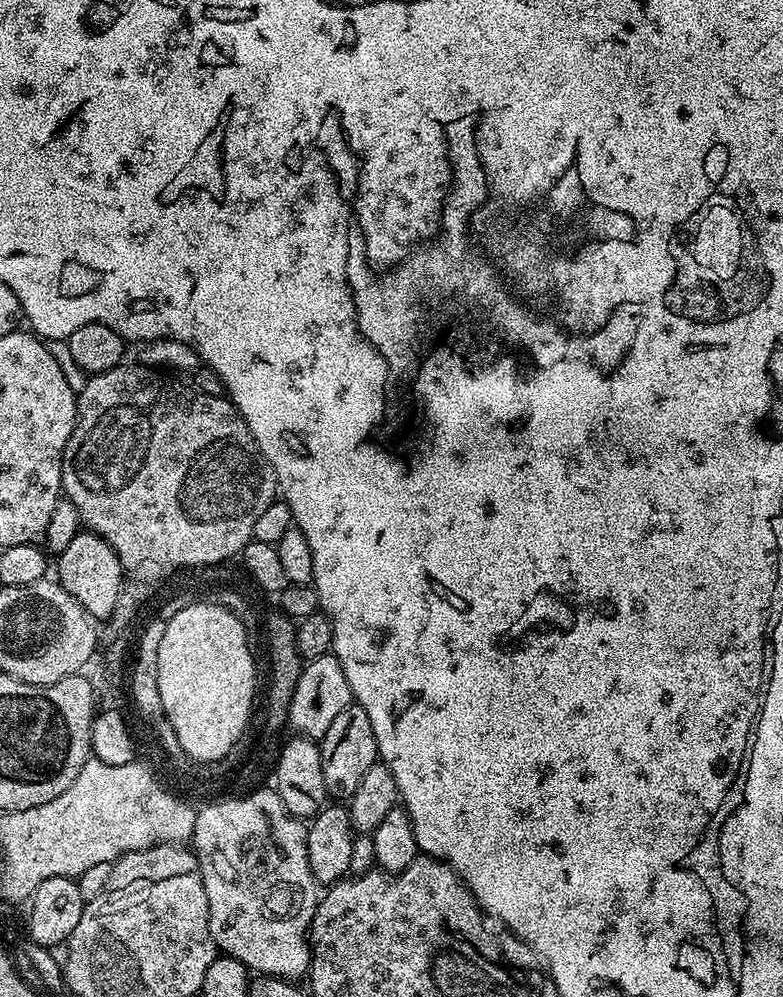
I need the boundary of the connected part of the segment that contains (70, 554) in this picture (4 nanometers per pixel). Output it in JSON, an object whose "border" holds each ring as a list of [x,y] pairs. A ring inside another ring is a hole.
{"border":[[[81,530],[66,546],[66,550],[58,553],[54,568],[60,571],[58,583],[69,592],[75,600],[88,611],[88,615],[97,622],[107,621],[119,600],[121,585],[125,581],[125,574],[116,551],[98,534]]]}

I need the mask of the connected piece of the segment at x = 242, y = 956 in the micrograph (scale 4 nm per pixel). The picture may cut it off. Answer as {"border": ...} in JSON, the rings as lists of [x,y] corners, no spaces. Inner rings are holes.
{"border":[[[255,790],[247,795],[233,795],[233,800],[216,798],[203,809],[197,811],[194,830],[192,831],[191,847],[196,853],[200,869],[202,870],[202,882],[206,886],[206,902],[208,903],[208,921],[210,922],[210,934],[214,938],[217,949],[223,955],[232,956],[238,962],[242,962],[253,973],[266,976],[279,976],[281,978],[303,977],[308,971],[308,965],[312,963],[312,950],[310,947],[310,929],[312,919],[316,913],[318,903],[318,885],[314,874],[310,870],[310,858],[306,850],[306,838],[308,830],[303,819],[292,816],[286,810],[282,798],[275,790]]]}

